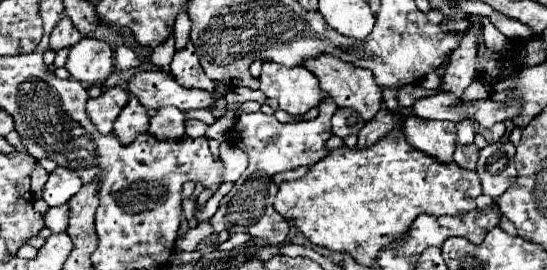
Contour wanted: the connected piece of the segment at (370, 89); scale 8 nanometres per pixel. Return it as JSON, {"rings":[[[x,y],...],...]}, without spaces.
{"rings":[[[319,54],[315,58],[309,58],[305,60],[303,64],[305,68],[309,68],[317,78],[319,78],[319,86],[325,94],[329,94],[333,98],[333,102],[339,106],[339,108],[351,108],[351,110],[357,110],[365,120],[371,120],[379,110],[381,110],[381,86],[375,84],[373,80],[373,74],[365,68],[357,68],[349,62],[343,62],[331,54]]]}

